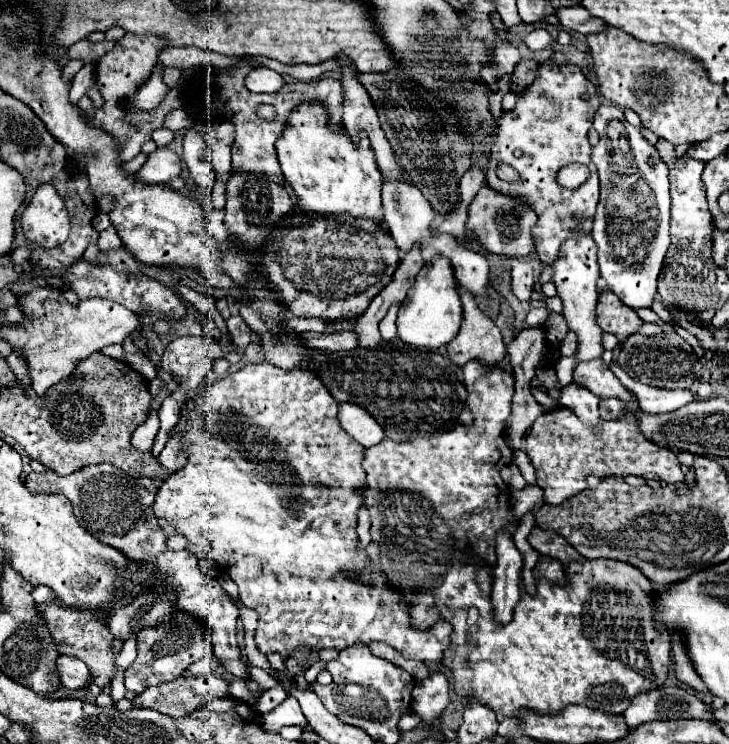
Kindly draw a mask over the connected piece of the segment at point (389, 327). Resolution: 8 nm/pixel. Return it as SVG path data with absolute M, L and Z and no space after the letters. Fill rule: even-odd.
M394 302L392 306L390 306L390 310L386 312L386 316L384 316L384 320L380 322L380 332L382 332L382 340L385 343L392 342L394 338L396 338L396 312L398 312L398 308L400 308L400 302Z

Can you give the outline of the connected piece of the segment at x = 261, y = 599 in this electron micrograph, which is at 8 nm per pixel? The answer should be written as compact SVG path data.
M268 362L242 366L238 372L232 372L224 380L208 386L200 396L188 398L184 402L184 406L180 408L180 418L178 418L176 426L172 428L172 432L176 432L182 438L182 450L184 450L188 462L182 470L178 470L170 478L166 478L166 482L162 482L162 486L158 488L156 500L152 506L154 514L156 514L156 518L166 518L170 524L176 522L176 526L174 526L176 534L180 534L188 540L186 550L192 552L198 560L216 562L222 568L226 568L228 576L240 588L242 604L246 608L256 610L260 616L258 628L256 628L256 646L262 654L276 652L282 656L282 660L288 660L298 650L298 646L304 646L306 650L310 650L310 648L312 650L322 650L322 648L344 650L346 646L354 646L356 642L370 644L374 640L380 640L380 642L386 642L388 646L396 648L398 652L402 652L402 656L408 660L438 664L442 660L444 650L450 646L450 634L452 634L450 624L444 624L442 620L438 620L438 624L434 624L432 628L428 628L424 632L414 630L414 628L410 628L408 606L402 606L402 602L398 602L398 594L394 594L394 590L390 590L390 586L386 586L386 582L380 574L376 576L374 586L362 586L358 582L346 580L344 574L338 570L340 564L348 564L348 562L352 562L356 566L364 566L368 562L368 556L366 556L366 550L358 548L358 534L356 534L356 512L358 512L360 500L362 500L362 496L356 492L356 488L366 482L366 472L362 470L364 446L354 442L354 438L350 438L350 434L346 434L342 430L336 414L338 414L338 402L332 398L332 394L326 390L322 380L314 372L302 370L302 368L282 370Z

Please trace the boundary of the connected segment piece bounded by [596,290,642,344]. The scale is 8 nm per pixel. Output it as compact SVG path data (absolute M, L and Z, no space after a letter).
M610 290L602 292L598 298L596 322L604 332L614 334L618 338L618 344L622 344L628 336L636 334L638 328L642 326L638 314L632 308L624 306L620 298Z

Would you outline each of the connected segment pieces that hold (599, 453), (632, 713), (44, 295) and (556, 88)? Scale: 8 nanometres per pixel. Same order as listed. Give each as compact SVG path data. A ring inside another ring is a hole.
M562 406L554 412L542 414L534 422L530 434L526 436L526 454L536 468L536 480L544 490L542 498L548 504L562 504L566 498L582 492L586 476L624 478L630 474L644 476L654 472L668 484L684 482L676 454L646 442L642 434L638 434L634 418L620 418L620 422L602 420L602 438L594 438L594 430L586 430L586 426L582 426L582 422L578 422L578 418L574 418L574 414Z
M658 688L646 694L638 694L624 712L624 718L630 728L652 720L682 720L682 718L700 718L708 720L704 702L690 690L682 688Z
M38 288L20 296L20 310L26 316L26 322L20 326L4 326L2 338L18 352L28 366L28 374L32 380L32 390L42 396L46 390L60 380L68 378L80 360L86 360L90 354L100 352L104 346L122 344L130 332L140 328L138 316L118 302L90 298L80 302L80 306L68 304L64 294L54 288Z
M546 60L538 64L536 78L524 92L518 96L512 112L506 112L498 120L498 128L492 138L492 152L488 158L486 182L498 192L506 192L512 196L520 196L528 202L538 214L538 224L534 228L536 236L536 254L544 264L552 264L558 256L560 244L566 240L568 230L578 226L590 226L596 204L598 204L598 172L590 160L592 146L588 142L588 130L592 128L594 114L600 106L598 90L590 84L590 80L582 74L582 70L570 62L554 62ZM520 148L522 156L516 158L514 150ZM496 160L504 160L514 166L520 174L520 182L508 184L498 180L496 176ZM578 162L590 168L590 178L576 190L562 188L556 182L556 174L560 168Z

